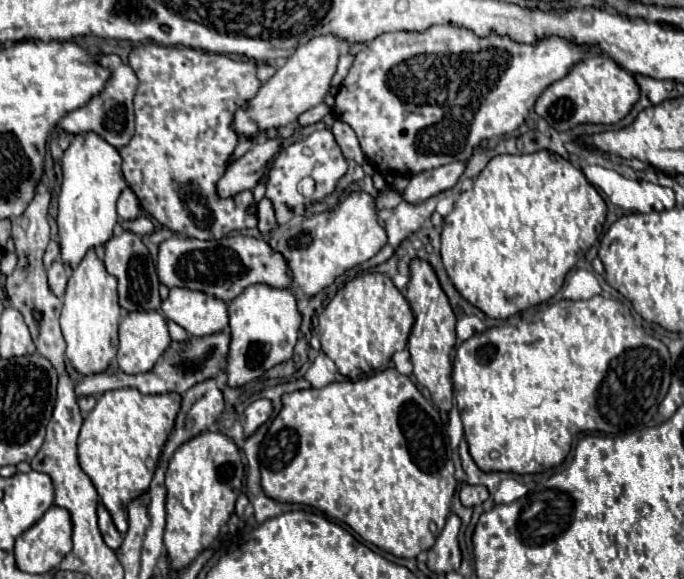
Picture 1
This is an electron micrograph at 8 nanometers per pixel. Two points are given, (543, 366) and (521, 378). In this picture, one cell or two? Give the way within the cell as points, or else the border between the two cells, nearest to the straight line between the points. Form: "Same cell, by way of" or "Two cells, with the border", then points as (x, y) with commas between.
Same cell, by way of (534, 376)

